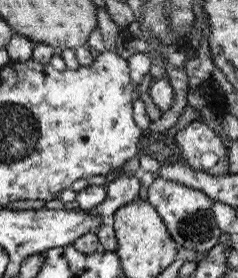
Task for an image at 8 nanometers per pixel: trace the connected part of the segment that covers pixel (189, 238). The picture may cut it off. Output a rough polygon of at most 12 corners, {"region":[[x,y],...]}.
{"region":[[158,176],[147,189],[177,249],[200,253],[221,232],[212,199]]}

